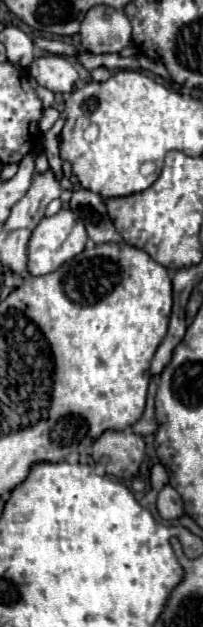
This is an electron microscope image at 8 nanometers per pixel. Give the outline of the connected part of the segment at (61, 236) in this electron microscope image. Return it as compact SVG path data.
M60 209L60 213L52 215L52 217L44 217L38 223L38 227L32 231L32 237L28 243L28 273L30 275L48 275L48 273L56 271L68 259L72 259L80 251L84 251L86 241L88 241L88 235L86 235L84 223L70 209Z

